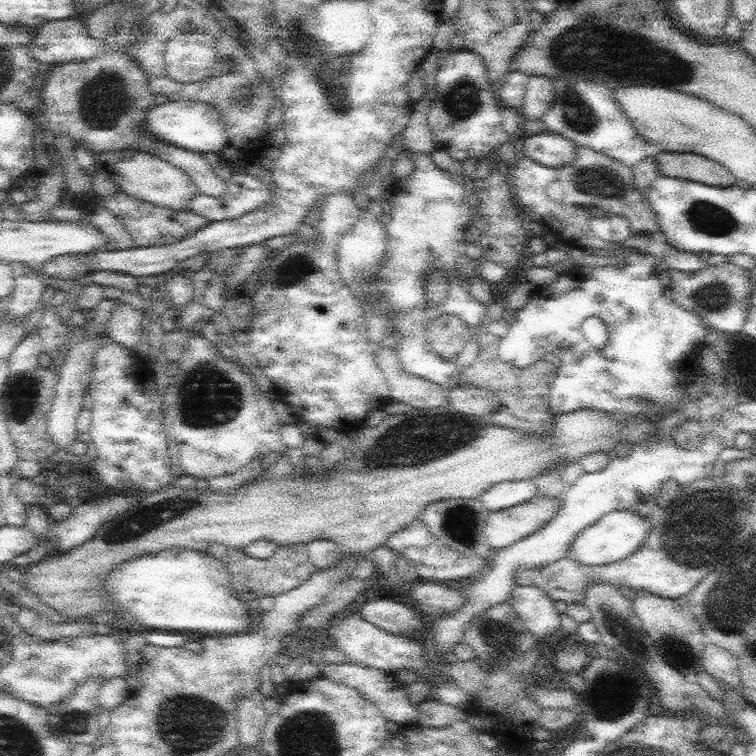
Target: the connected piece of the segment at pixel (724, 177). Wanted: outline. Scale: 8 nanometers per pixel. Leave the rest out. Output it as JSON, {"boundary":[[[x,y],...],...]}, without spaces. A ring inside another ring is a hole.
{"boundary":[[[660,152],[656,163],[662,176],[696,180],[717,187],[730,186],[737,180],[728,168],[700,154]]]}

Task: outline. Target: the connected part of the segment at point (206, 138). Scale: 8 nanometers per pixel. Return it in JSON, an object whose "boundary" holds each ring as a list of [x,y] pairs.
{"boundary":[[[192,100],[168,101],[152,107],[145,116],[145,130],[166,144],[198,153],[220,153],[229,143],[223,116],[211,104]]]}

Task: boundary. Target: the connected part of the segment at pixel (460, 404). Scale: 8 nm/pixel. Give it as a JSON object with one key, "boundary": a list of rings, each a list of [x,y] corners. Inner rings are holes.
{"boundary":[[[458,385],[448,393],[448,403],[460,414],[492,416],[500,407],[501,400],[492,391],[472,385]]]}

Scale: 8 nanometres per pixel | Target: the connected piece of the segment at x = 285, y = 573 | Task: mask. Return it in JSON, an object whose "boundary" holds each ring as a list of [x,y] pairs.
{"boundary":[[[304,543],[290,544],[288,547],[278,547],[271,558],[259,560],[248,557],[244,550],[228,549],[228,569],[231,577],[231,587],[240,600],[249,604],[263,596],[277,597],[280,594],[298,588],[310,579],[316,572]]]}

